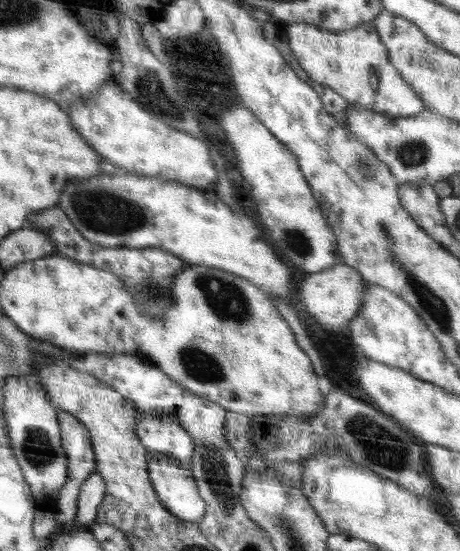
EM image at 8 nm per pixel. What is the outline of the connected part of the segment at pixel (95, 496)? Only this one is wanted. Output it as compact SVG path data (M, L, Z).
M98 472L90 473L79 487L76 522L80 526L92 526L96 521L98 510L104 501L105 481Z

